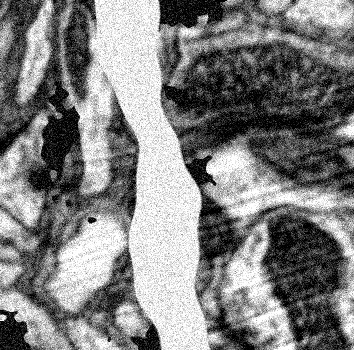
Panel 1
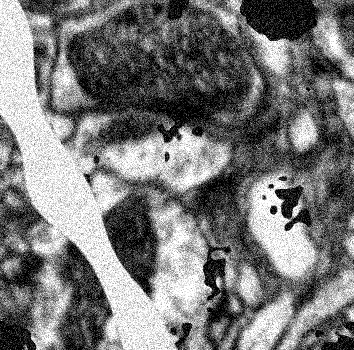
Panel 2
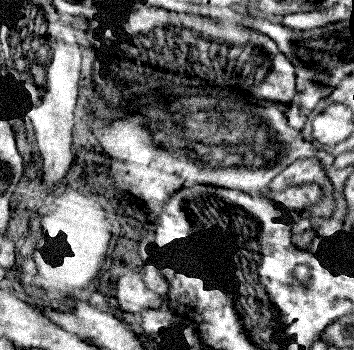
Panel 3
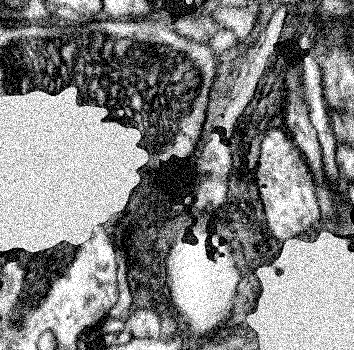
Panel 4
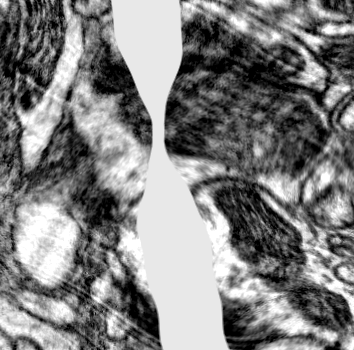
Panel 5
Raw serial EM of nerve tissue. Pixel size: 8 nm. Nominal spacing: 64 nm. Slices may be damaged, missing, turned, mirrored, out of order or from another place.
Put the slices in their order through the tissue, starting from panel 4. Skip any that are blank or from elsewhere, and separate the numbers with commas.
4, 2, 1, 3, 5

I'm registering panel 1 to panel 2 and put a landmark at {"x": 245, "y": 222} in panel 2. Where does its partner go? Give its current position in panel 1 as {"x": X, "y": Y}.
{"x": 116, "y": 272}

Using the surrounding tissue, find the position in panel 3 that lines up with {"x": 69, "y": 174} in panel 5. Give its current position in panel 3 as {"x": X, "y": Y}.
{"x": 96, "y": 169}

